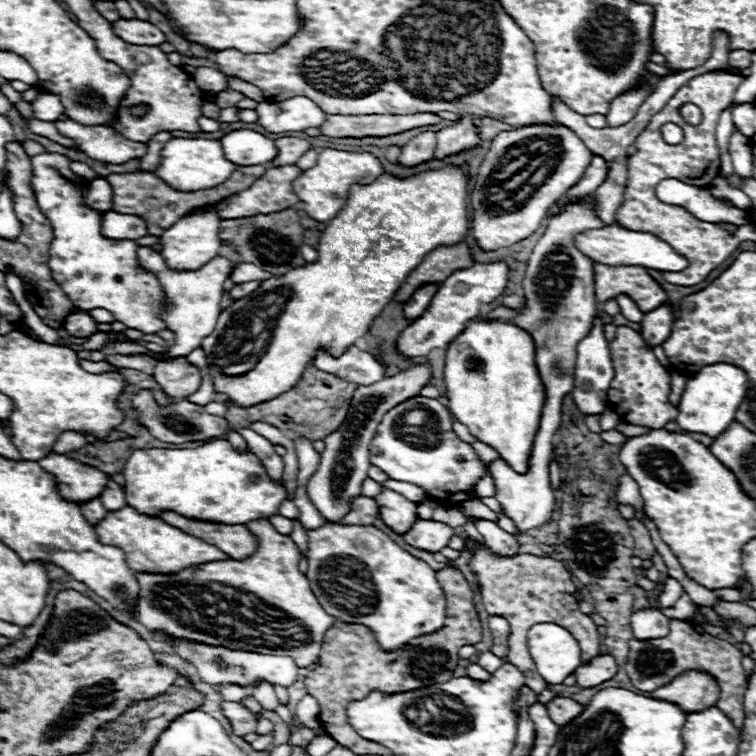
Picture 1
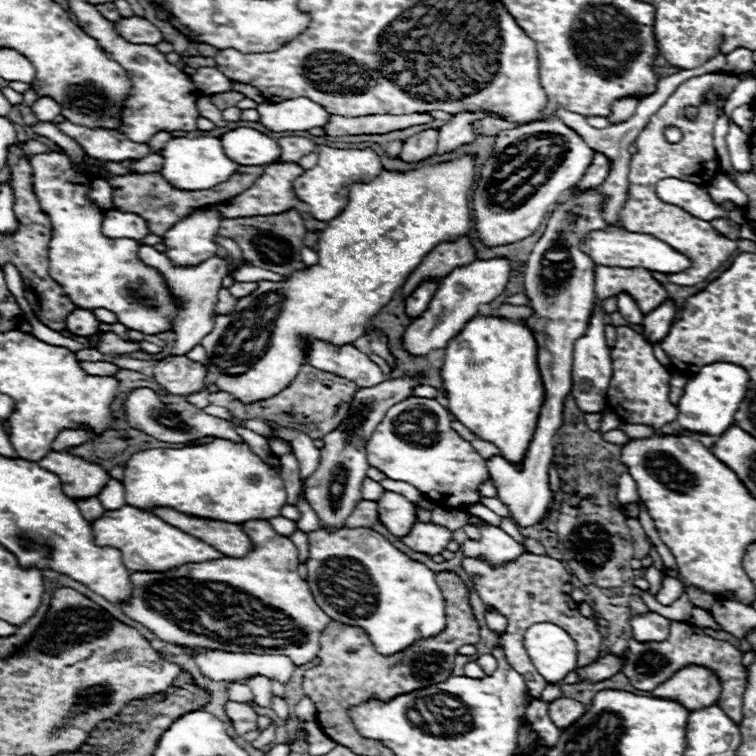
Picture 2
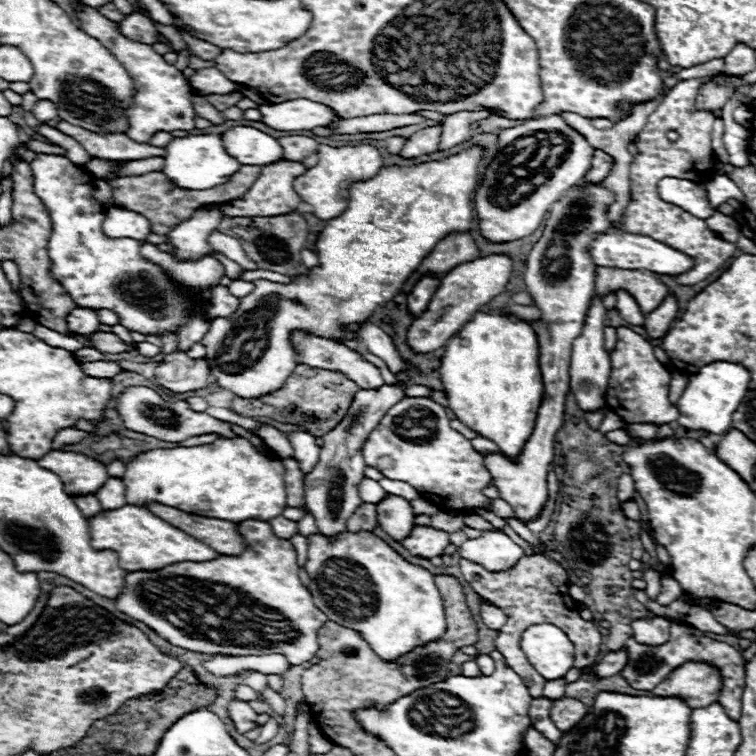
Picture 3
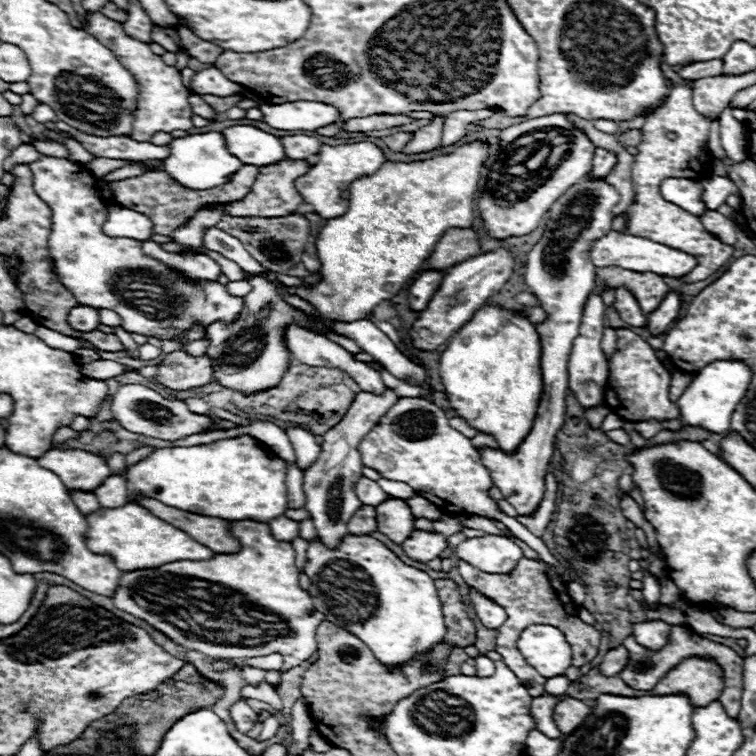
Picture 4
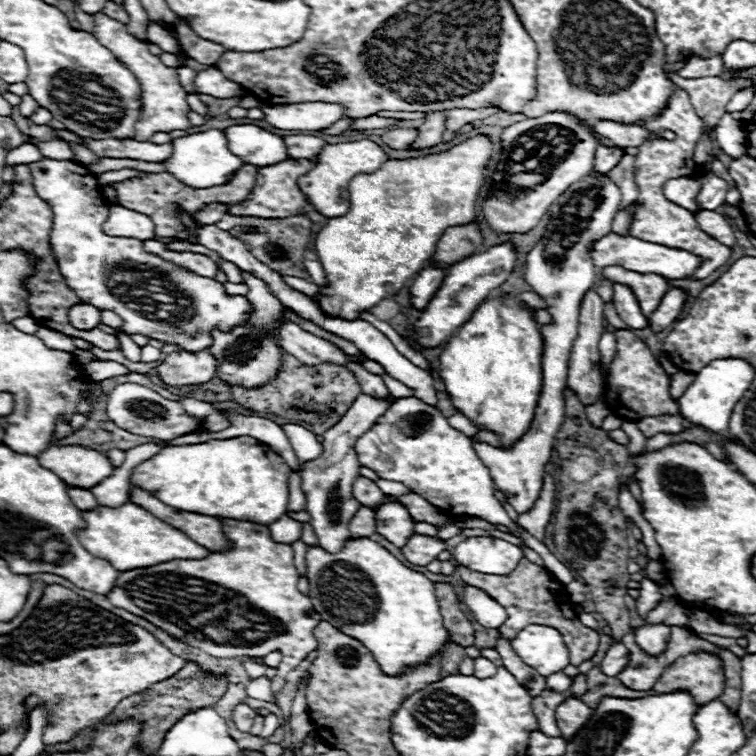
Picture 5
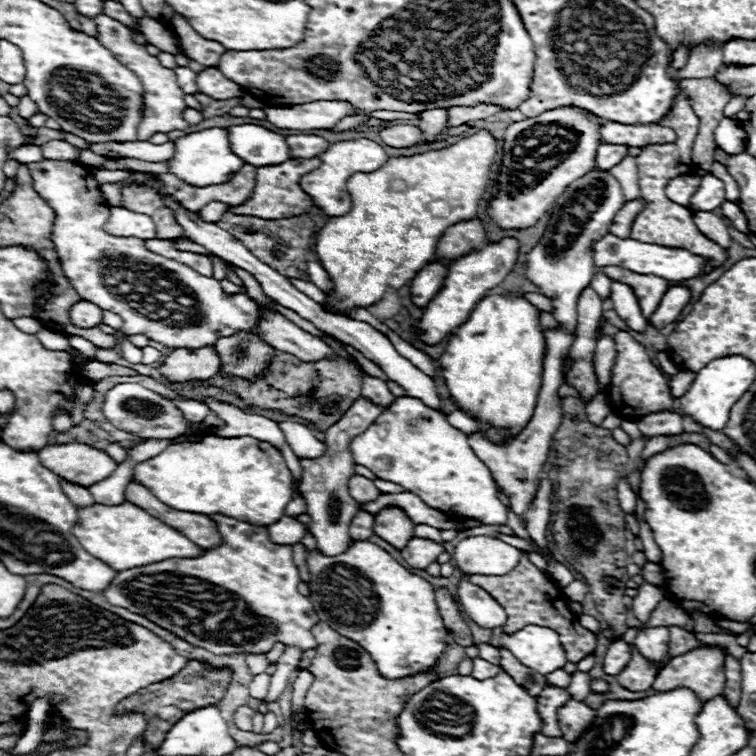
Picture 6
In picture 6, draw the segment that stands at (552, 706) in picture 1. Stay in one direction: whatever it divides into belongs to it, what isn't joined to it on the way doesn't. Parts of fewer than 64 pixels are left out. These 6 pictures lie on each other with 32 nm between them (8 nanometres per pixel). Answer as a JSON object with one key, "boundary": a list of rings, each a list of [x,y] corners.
{"boundary":[[[568,700],[564,706],[558,708],[558,722],[562,728],[562,738],[566,742],[576,742],[592,724],[594,716],[596,712],[588,708],[584,702]]]}

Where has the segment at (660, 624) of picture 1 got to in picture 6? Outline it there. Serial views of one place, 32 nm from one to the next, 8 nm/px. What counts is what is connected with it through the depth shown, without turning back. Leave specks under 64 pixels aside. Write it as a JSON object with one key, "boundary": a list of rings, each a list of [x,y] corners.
{"boundary":[[[658,626],[658,628],[642,628],[640,634],[634,640],[634,646],[638,652],[652,664],[660,664],[660,668],[668,662],[668,628]]]}

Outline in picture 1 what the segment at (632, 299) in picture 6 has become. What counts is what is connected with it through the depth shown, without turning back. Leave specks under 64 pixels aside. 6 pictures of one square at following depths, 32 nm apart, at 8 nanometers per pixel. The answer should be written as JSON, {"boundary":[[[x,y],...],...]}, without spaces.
{"boundary":[[[616,296],[616,302],[620,306],[620,314],[626,320],[630,320],[630,322],[640,322],[642,320],[644,312],[640,312],[640,308],[632,302],[632,298],[628,298],[628,296]]]}

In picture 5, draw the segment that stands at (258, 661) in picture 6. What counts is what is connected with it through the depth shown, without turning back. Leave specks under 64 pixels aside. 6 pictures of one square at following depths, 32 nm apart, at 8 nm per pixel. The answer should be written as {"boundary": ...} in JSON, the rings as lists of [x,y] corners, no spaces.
{"boundary":[[[248,657],[245,661],[245,670],[248,672],[248,676],[250,678],[258,678],[258,676],[262,676],[264,672],[266,672],[266,666],[261,662],[258,662],[256,658],[252,660],[254,657]]]}

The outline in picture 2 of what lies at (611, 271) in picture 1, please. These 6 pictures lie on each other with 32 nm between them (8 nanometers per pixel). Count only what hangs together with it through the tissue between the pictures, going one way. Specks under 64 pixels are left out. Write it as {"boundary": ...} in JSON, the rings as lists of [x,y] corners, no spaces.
{"boundary":[[[596,266],[596,298],[604,300],[618,292],[628,292],[644,314],[658,308],[666,298],[666,288],[652,274],[638,268]]]}

